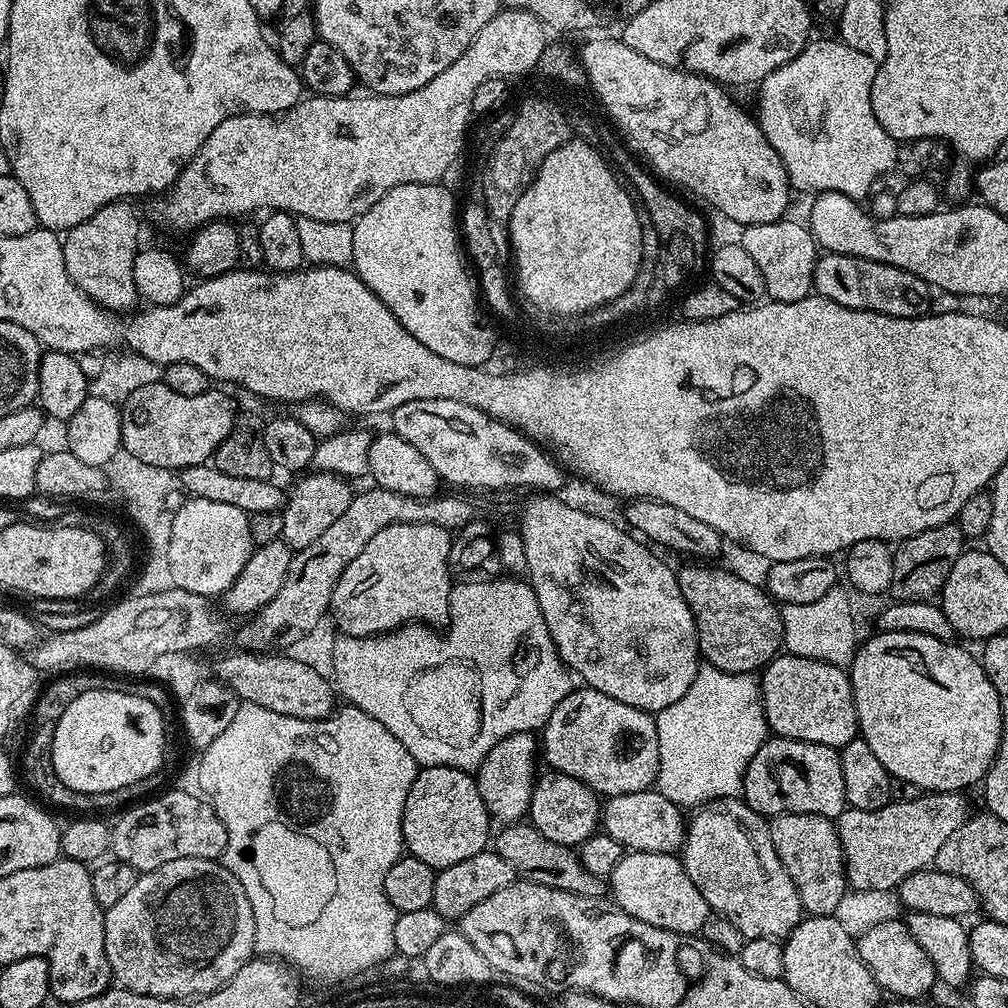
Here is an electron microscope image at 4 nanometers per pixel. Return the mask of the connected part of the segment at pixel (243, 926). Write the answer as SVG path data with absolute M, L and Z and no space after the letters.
M174 859L157 870L137 875L134 887L104 913L106 958L112 967L115 983L127 992L163 1000L191 1000L197 996L209 996L211 992L217 992L223 988L226 982L230 982L230 978L234 978L234 974L238 974L238 970L242 970L242 966L246 966L248 960L253 959L256 952L255 929L254 910L250 910L250 898L246 898L246 890L242 890L242 882L238 882L238 878L234 878L234 874L230 874L230 870L225 868L223 863L208 859Z

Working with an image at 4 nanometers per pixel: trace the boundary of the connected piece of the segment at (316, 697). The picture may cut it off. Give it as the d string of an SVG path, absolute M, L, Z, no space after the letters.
M232 650L229 656L217 662L214 676L221 684L232 689L232 693L243 703L266 706L266 710L274 710L274 714L286 714L290 718L303 720L324 720L332 715L333 681L325 673L324 677L314 665L284 655L288 654Z

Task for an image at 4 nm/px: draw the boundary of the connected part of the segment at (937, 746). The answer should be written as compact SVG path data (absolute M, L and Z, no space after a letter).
M877 631L868 641L861 643L856 650L850 667L850 679L852 681L852 693L854 694L854 706L856 707L856 723L859 735L868 743L870 750L882 766L886 766L888 773L897 780L914 782L925 793L930 792L960 792L971 784L979 785L988 767L994 762L996 751L1000 745L1002 734L1002 714L1000 713L1000 699L994 690L994 686L988 681L988 675L984 672L984 665L976 660L964 648L959 648L956 642L945 642L938 638L930 638L926 634L910 634L909 632L881 632Z

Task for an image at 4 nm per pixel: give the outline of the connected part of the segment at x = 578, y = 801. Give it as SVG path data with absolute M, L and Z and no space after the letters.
M541 775L532 788L532 801L528 803L532 827L550 838L550 842L569 846L578 846L586 842L586 838L595 836L602 824L602 804L597 793L569 776L547 775Z

